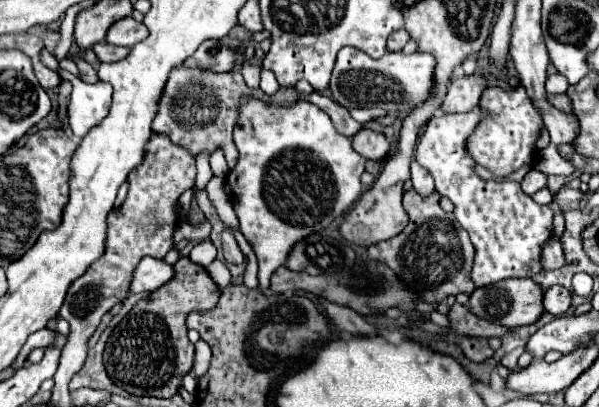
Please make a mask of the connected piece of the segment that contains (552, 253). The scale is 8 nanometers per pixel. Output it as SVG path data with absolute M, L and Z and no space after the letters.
M548 239L542 247L542 269L560 269L566 261L564 261L564 253L562 253L562 245L556 239Z

